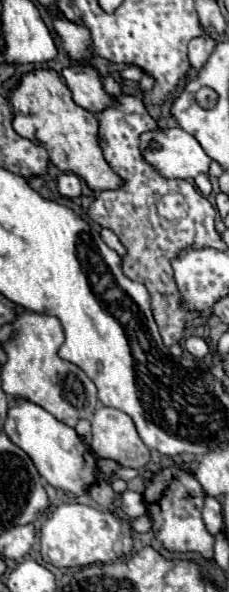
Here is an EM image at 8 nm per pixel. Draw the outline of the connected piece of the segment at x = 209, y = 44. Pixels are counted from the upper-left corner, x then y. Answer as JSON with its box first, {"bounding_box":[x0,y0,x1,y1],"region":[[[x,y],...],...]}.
{"bounding_box":[187,35,213,69],"region":[[[203,35],[203,37],[195,37],[189,41],[187,45],[189,49],[189,63],[199,69],[199,65],[203,65],[203,61],[207,61],[207,57],[211,55],[213,51],[213,39],[209,35]]]}

